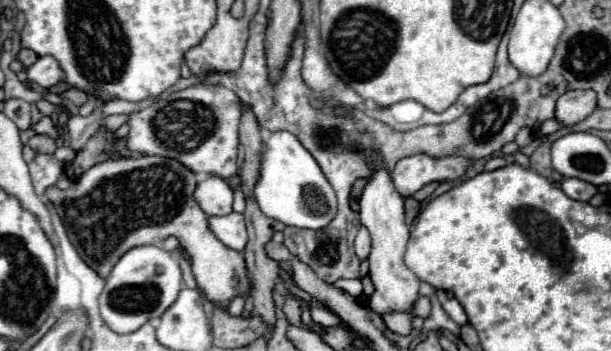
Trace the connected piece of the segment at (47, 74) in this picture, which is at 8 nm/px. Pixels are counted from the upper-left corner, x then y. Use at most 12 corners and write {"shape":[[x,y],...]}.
{"shape":[[50,55],[38,57],[28,67],[28,81],[44,89],[62,79],[58,61]]}

